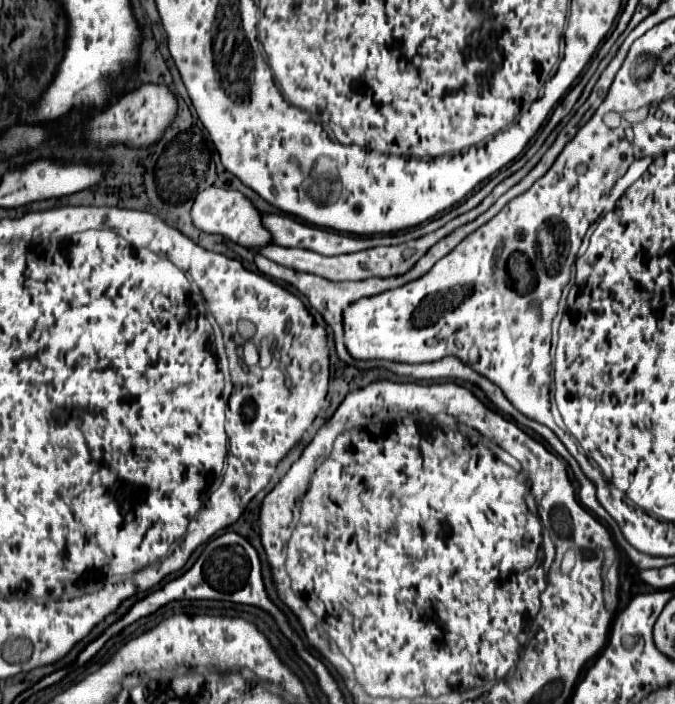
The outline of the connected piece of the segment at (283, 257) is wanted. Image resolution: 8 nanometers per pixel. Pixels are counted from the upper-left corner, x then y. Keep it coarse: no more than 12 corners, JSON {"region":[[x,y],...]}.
{"region":[[533,163],[501,181],[475,209],[395,245],[325,257],[267,245],[259,253],[329,281],[405,275],[437,241],[475,221]]}

